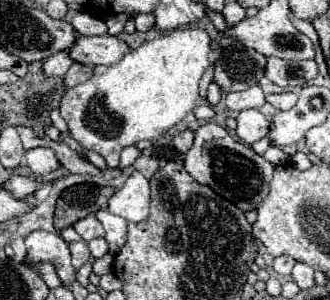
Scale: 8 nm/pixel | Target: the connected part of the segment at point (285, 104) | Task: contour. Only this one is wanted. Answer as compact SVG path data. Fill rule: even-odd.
M295 92L271 94L271 96L267 96L267 102L273 104L277 110L291 110L297 104L297 94Z

